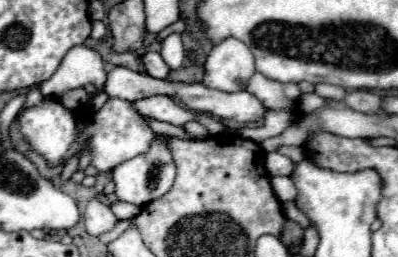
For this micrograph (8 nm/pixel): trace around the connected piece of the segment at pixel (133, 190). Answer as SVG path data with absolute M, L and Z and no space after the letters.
M161 135L155 137L155 141L151 143L151 149L145 155L139 155L131 161L125 161L123 165L119 165L113 171L113 183L115 183L117 199L125 201L125 203L139 205L139 207L163 197L171 189L173 181L175 181L173 157L171 157L171 151L161 143Z

